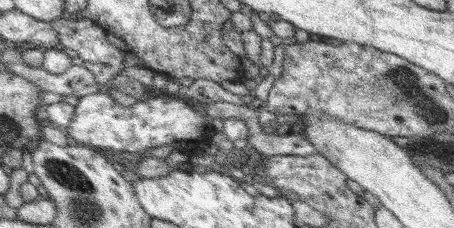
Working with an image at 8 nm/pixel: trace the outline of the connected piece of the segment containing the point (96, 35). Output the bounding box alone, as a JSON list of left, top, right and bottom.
[48,16,124,91]

